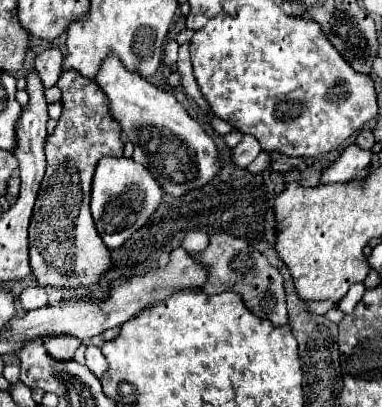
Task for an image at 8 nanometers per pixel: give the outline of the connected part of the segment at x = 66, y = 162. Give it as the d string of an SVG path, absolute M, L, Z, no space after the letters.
M79 71L61 73L57 87L63 91L63 113L57 127L45 139L47 171L35 201L29 225L29 263L41 287L69 287L93 291L99 279L115 267L109 249L99 237L91 211L91 181L101 157L123 155L119 125L109 119L109 107L103 91Z

